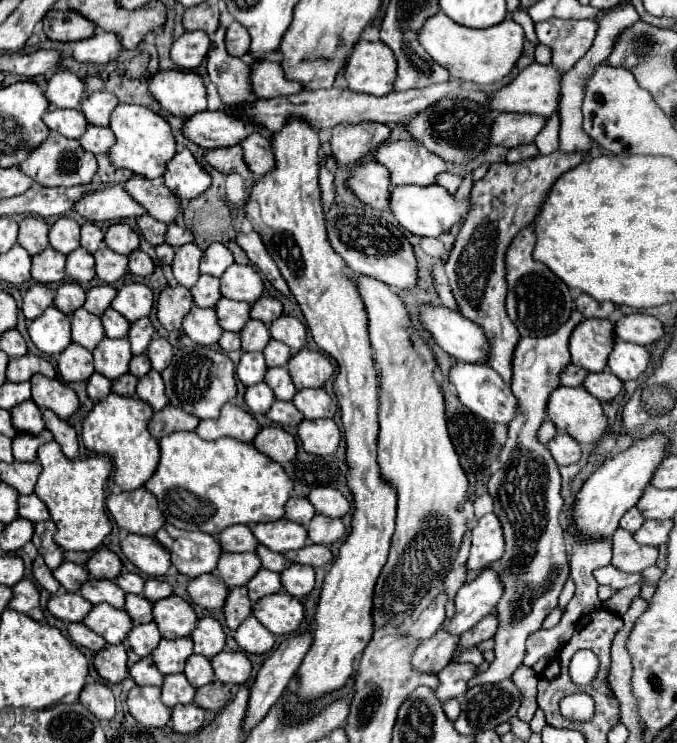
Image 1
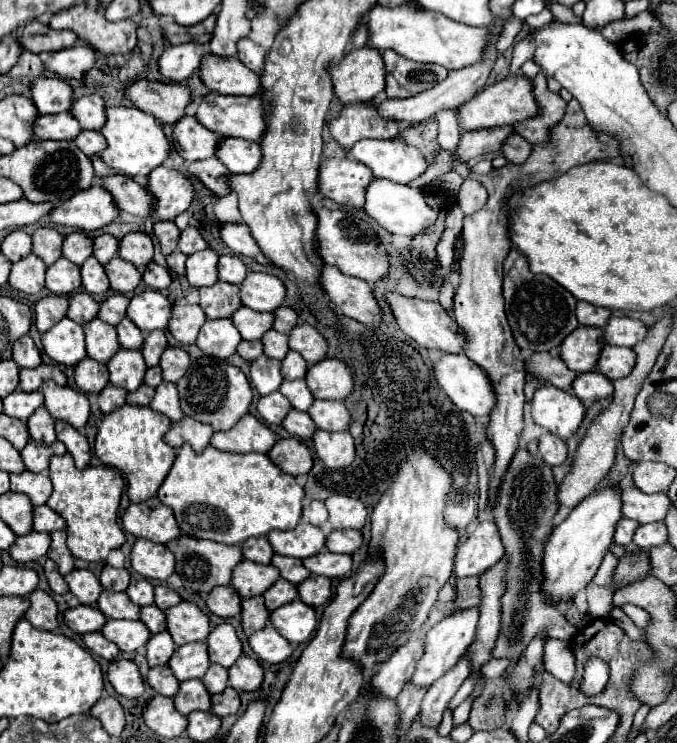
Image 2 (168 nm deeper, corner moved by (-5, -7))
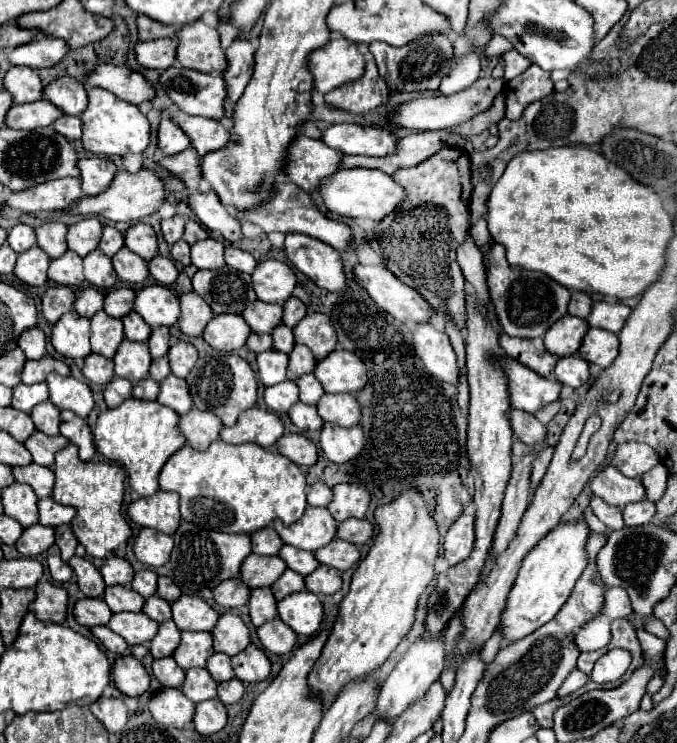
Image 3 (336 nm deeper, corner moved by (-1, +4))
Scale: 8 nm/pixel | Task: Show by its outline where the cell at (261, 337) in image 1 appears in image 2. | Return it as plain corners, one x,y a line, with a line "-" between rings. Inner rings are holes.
271,329
267,331
267,335
263,337
263,345
265,345
265,355
267,357
273,357
273,359
283,359
289,351
289,345
287,345
287,335

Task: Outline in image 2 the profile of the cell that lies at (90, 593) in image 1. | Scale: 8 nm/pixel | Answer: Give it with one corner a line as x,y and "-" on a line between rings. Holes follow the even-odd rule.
103,591
103,595
97,601
97,607
109,619
139,619
141,611
141,607
131,603
131,599
125,593
113,593
113,591

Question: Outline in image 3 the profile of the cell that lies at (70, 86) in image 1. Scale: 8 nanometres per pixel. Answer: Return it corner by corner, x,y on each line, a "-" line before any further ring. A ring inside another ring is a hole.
11,66
5,74
5,88
11,92
15,104
25,104
41,100
45,86
33,68

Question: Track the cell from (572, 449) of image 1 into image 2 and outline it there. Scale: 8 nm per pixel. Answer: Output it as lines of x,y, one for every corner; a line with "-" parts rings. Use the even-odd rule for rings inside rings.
543,433
539,437
539,453
543,455
547,465
561,465
567,459
567,445
563,439
551,433

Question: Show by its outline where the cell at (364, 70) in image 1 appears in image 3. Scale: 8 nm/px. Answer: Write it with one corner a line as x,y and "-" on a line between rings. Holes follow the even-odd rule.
341,36
331,38
331,42
315,50
309,56
309,70
315,78
315,90
327,94
339,84
355,82
363,76
365,54
359,50
359,44
351,44

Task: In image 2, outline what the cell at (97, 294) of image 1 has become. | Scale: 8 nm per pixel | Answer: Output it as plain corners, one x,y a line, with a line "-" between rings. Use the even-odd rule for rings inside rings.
113,293
111,297
107,297
101,303
99,319
105,321
105,323
111,323
111,325
117,325
127,317
127,305
129,305
129,299
125,295

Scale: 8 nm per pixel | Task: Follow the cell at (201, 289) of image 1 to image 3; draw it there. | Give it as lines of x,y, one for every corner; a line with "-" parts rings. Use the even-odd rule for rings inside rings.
229,266
199,270
193,276
193,290
211,306
215,314
241,314
247,302
257,300
251,288
251,276

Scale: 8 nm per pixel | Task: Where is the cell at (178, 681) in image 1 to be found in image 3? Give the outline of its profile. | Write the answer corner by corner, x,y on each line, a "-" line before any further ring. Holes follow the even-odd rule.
189,668
185,672
185,682
181,686
181,692
197,702
205,702
211,698
217,698
217,682
211,678
211,674
205,668

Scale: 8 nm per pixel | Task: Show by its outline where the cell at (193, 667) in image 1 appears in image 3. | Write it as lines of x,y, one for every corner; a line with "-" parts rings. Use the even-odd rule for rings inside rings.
213,654
207,660
207,666
205,668
211,672
211,676
213,676
215,682
225,682
225,680
231,680
235,676
229,660
231,658
227,654

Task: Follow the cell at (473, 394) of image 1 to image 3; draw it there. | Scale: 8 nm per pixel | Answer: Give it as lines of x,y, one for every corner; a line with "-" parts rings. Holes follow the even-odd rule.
417,324
413,332
413,344
417,346
417,356
431,376
449,384
459,384
461,370
445,332
435,330
431,324

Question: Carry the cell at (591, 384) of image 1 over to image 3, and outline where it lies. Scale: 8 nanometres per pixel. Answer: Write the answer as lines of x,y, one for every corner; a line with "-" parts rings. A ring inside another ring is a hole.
563,356
555,366
555,378
561,384
579,388
589,380
589,364
579,356

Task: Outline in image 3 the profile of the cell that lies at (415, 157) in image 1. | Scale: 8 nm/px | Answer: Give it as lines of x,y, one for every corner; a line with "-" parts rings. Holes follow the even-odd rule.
335,124
323,130
321,138
329,148
335,148
343,154
361,154
361,156
389,156
395,152
395,138
385,128
363,128
361,124

